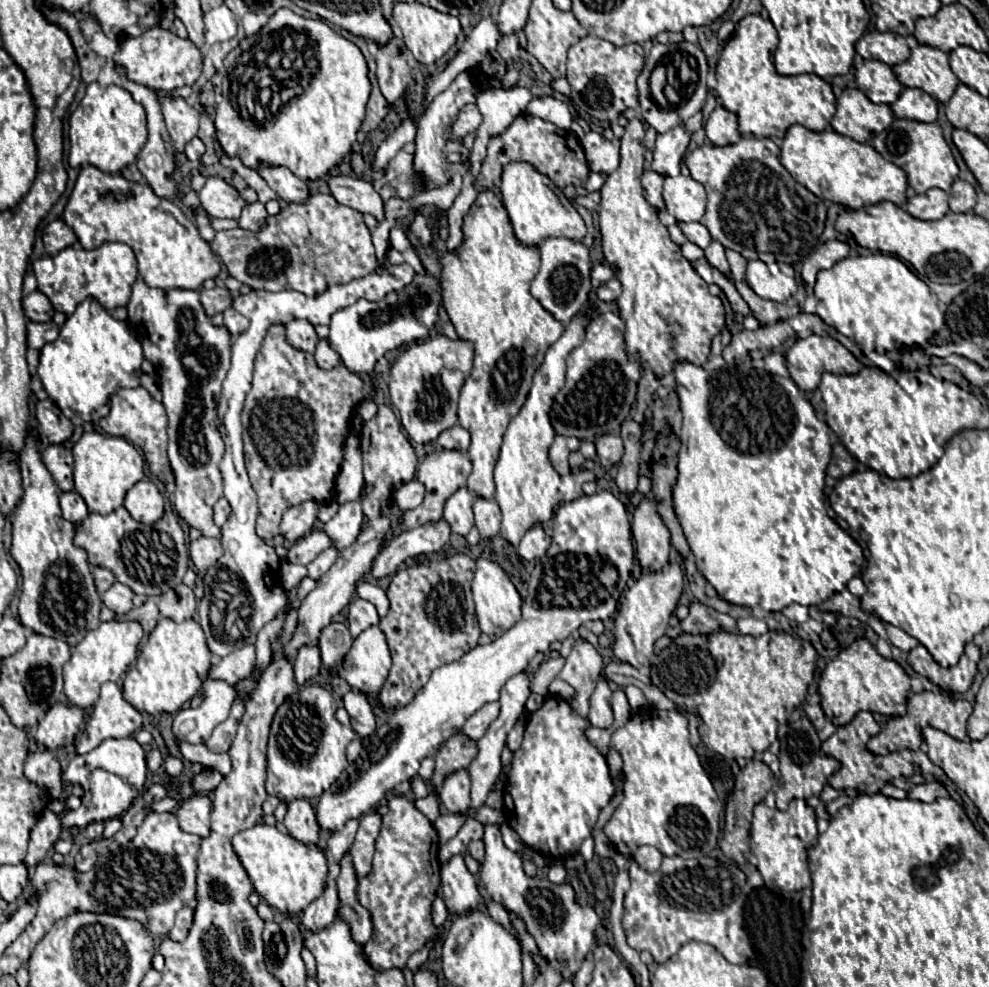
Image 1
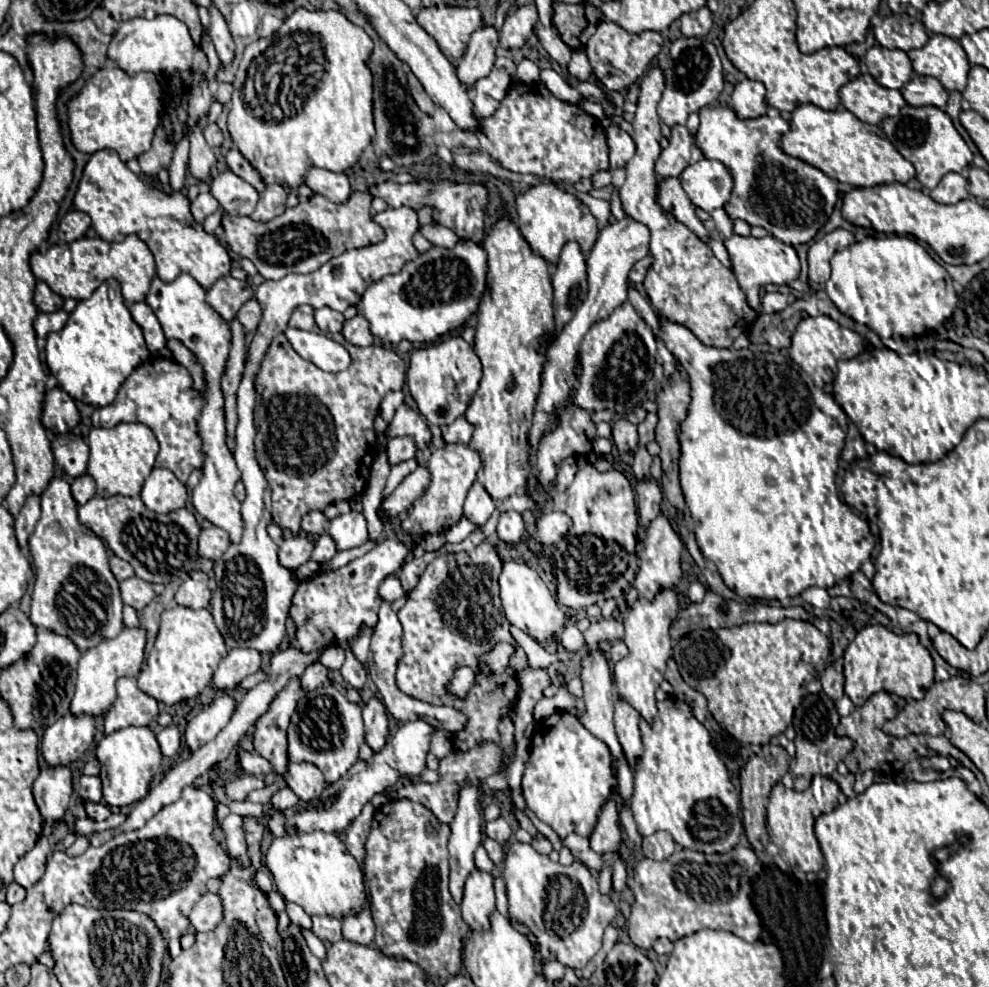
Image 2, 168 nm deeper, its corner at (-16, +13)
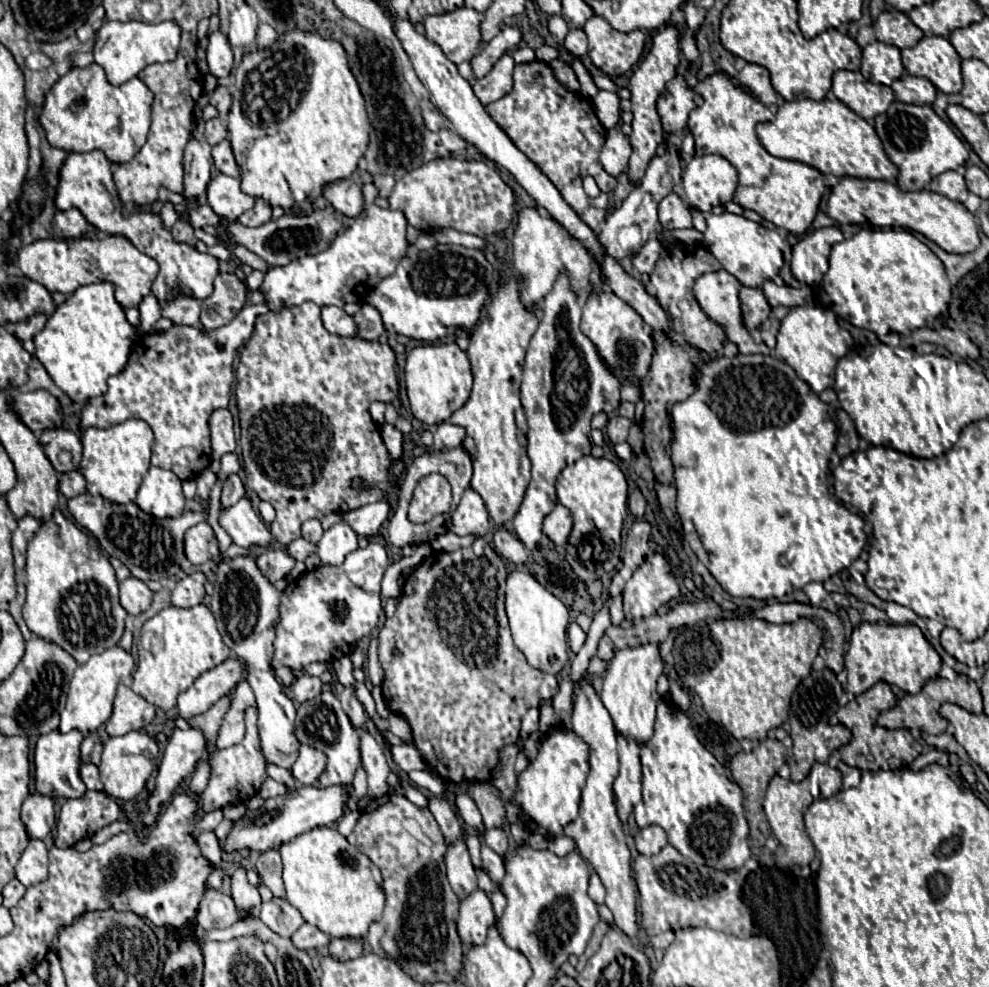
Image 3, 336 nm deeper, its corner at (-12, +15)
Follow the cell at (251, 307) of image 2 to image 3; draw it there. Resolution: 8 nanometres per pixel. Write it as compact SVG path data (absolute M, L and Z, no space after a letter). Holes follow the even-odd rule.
M246 304L230 324L210 332L172 326L162 334L140 334L132 346L128 366L108 378L108 392L84 406L82 426L110 428L130 418L140 418L156 436L152 466L172 470L180 480L196 478L210 464L208 418L216 408L228 408L234 358L254 330L254 320L260 316L258 308L256 304Z

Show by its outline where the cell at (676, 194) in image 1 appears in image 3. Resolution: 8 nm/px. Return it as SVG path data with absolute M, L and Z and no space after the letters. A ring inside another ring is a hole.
M696 156L686 166L682 174L682 184L684 184L686 204L692 208L698 208L700 212L710 212L714 206L722 206L732 200L736 184L738 184L738 176L734 166L722 156Z

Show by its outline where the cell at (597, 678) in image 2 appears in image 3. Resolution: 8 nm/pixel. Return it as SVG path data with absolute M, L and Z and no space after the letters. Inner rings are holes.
M584 682L574 696L574 712L572 712L572 730L592 748L590 756L590 774L586 786L582 790L580 816L570 822L560 836L568 836L576 842L576 848L582 858L586 858L594 870L598 872L604 888L606 888L606 906L614 914L616 926L628 936L636 936L636 884L632 880L630 868L630 850L626 846L626 834L622 830L622 822L616 812L614 800L614 780L618 776L618 750L616 750L616 728L614 722L604 708L600 694L590 682Z

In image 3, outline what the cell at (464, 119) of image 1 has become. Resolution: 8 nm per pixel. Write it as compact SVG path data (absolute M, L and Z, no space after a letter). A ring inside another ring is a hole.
M504 54L486 76L474 82L472 88L474 88L476 98L482 102L482 106L488 106L500 100L512 90L512 70L514 70L514 60L512 56Z

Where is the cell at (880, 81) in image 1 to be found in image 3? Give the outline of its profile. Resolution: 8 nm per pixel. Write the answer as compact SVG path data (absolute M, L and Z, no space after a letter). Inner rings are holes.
M872 42L862 50L862 66L860 74L866 80L890 86L896 78L904 74L904 66L900 60L900 50L892 44Z

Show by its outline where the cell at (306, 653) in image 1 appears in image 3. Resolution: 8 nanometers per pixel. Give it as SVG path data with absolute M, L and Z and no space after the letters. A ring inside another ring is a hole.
M300 674L294 684L292 684L292 694L296 702L304 702L310 698L316 698L322 690L322 680L316 676L308 676L308 674Z

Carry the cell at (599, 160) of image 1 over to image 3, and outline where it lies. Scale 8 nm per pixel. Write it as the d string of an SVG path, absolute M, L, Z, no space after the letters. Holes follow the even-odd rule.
M620 128L608 130L606 144L600 152L600 162L602 162L604 170L612 176L620 176L628 166L630 154L632 154L632 146L628 142L628 136L624 136L620 132Z

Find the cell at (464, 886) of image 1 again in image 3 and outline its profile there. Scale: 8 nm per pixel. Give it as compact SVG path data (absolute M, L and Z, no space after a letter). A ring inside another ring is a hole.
M474 890L460 900L458 934L468 946L482 944L488 928L494 924L494 910L484 890Z

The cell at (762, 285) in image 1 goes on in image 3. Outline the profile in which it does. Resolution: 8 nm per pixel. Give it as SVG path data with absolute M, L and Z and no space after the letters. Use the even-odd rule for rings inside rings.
M710 212L704 214L708 222L708 230L704 232L704 246L716 256L716 260L722 264L726 272L730 272L742 286L750 288L762 288L766 280L774 280L784 266L784 252L786 240L772 228L764 228L756 222L750 222L742 216L722 212L720 216L714 216Z

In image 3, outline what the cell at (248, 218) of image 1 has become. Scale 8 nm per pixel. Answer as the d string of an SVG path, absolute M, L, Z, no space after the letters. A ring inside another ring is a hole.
M258 198L256 204L254 204L254 208L248 210L248 212L244 212L238 220L244 226L260 226L260 224L268 222L270 218L272 218L272 206L266 200Z

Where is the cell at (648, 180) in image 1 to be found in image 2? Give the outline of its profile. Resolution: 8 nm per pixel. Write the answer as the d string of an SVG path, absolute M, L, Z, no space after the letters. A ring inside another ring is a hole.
M668 178L664 182L660 182L658 188L658 202L662 206L664 212L674 214L674 218L678 222L682 222L684 226L688 226L700 240L708 240L708 230L704 228L704 224L700 222L700 218L694 214L694 206L688 200L688 196L684 194L680 180L678 178Z

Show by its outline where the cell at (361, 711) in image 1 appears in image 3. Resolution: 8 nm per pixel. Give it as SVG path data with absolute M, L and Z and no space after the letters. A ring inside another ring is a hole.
M368 728L366 732L360 734L360 750L362 750L362 764L368 774L368 796L370 798L384 796L388 792L386 778L390 774L390 766L382 744L378 744L376 736L370 734Z

